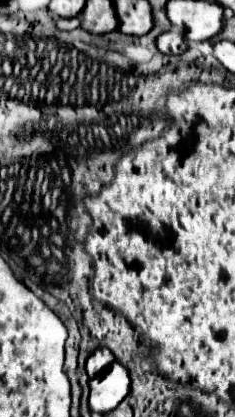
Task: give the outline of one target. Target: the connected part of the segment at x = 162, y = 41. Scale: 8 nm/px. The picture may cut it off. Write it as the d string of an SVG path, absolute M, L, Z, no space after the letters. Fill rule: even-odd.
M173 27L171 31L159 35L157 39L157 47L163 51L163 53L173 53L173 55L181 55L183 51L187 51L187 39L185 39L185 33L179 29L179 27Z

